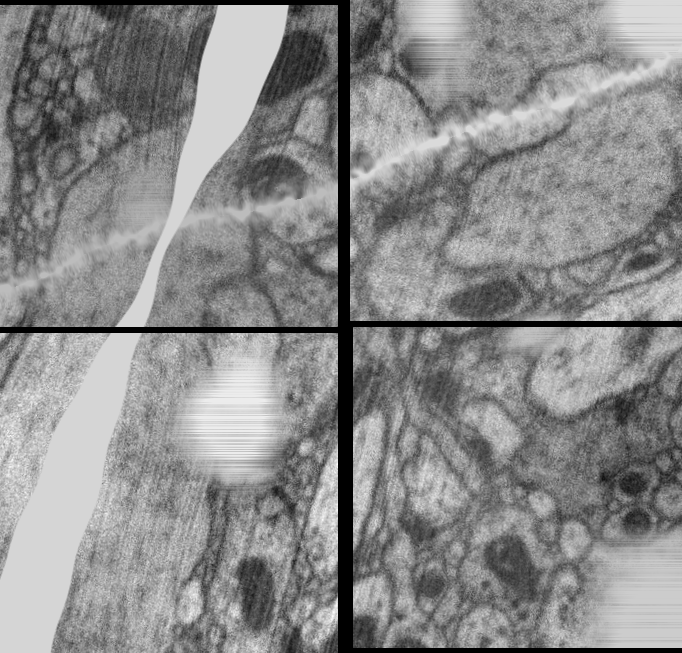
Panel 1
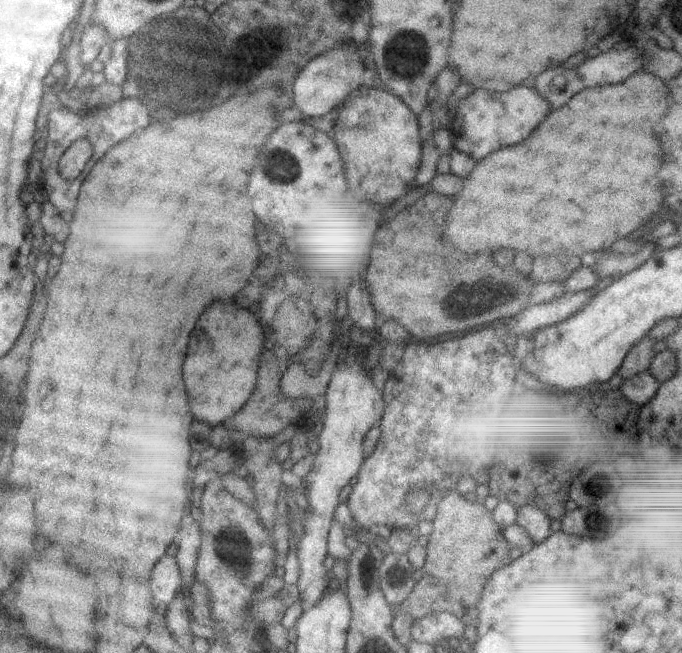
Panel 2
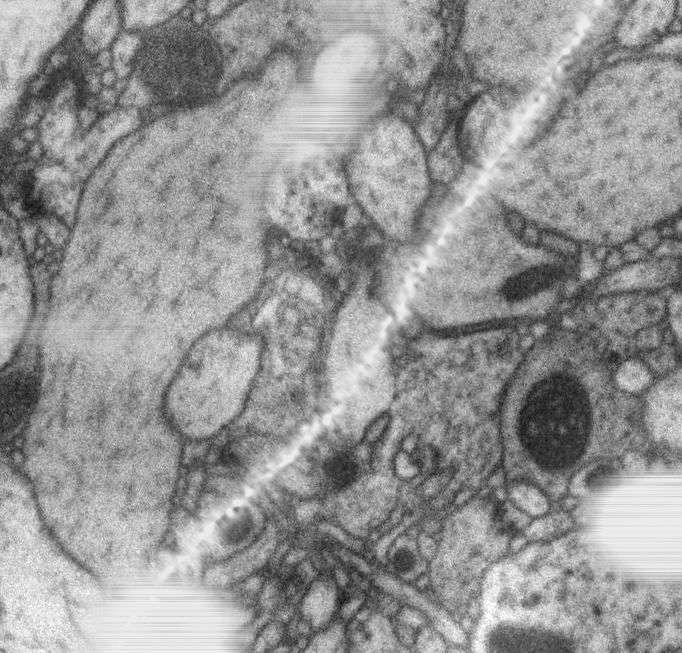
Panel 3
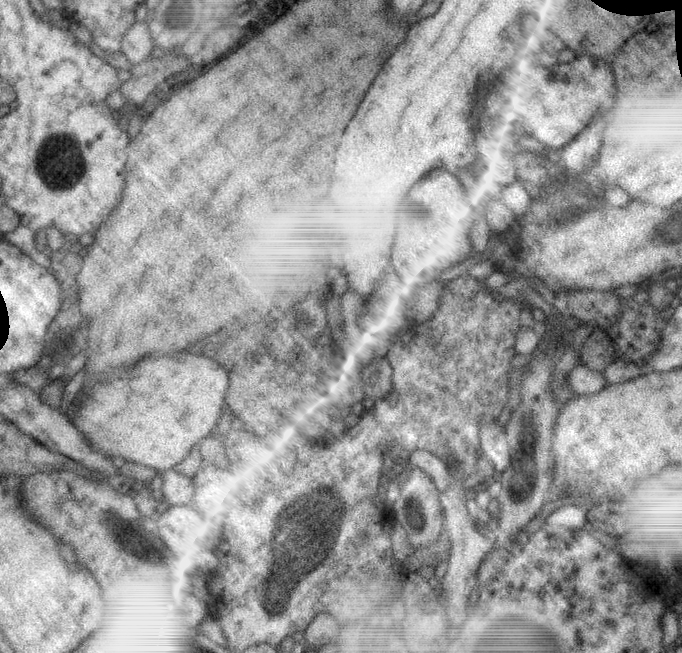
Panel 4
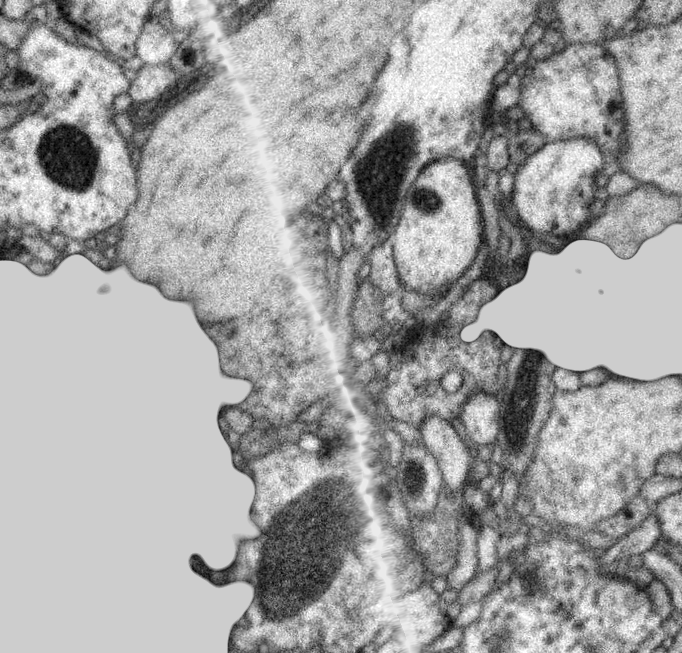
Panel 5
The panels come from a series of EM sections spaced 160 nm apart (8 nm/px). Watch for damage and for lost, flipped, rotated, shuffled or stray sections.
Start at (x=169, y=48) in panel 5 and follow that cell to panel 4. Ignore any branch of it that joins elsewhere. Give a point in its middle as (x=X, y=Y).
(x=138, y=46)

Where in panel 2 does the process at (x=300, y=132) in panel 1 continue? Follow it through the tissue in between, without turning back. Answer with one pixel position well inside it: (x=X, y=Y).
(x=319, y=88)

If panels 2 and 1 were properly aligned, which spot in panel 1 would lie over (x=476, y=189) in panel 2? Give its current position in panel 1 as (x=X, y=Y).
(x=513, y=187)

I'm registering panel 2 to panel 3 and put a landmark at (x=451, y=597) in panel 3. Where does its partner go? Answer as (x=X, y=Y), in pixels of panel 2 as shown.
(x=446, y=603)

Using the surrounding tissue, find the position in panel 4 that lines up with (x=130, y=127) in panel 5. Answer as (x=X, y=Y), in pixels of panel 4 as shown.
(x=123, y=124)

